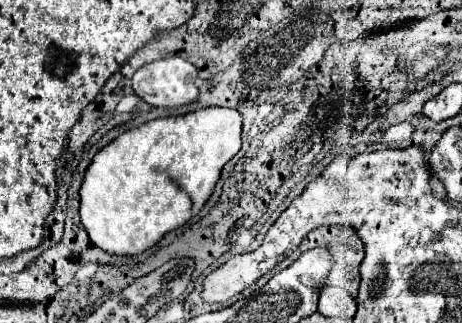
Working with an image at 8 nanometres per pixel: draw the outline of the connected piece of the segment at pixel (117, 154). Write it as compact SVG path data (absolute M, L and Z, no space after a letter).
M209 106L179 116L157 118L119 134L111 144L95 154L79 190L81 224L85 226L91 242L109 254L135 256L157 244L167 232L183 226L203 208L223 166L241 150L241 128L243 116L237 110Z

